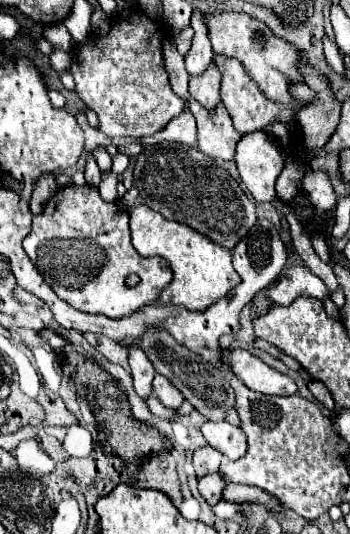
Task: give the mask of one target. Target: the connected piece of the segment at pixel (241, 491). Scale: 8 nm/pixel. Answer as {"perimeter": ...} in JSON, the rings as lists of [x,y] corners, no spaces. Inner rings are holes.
{"perimeter":[[[228,483],[222,491],[222,501],[230,501],[230,503],[242,503],[242,501],[254,501],[254,503],[262,503],[266,505],[270,511],[278,513],[280,503],[276,503],[276,499],[272,499],[268,493],[260,491],[258,487],[248,487],[248,485],[236,485],[236,483]]]}

